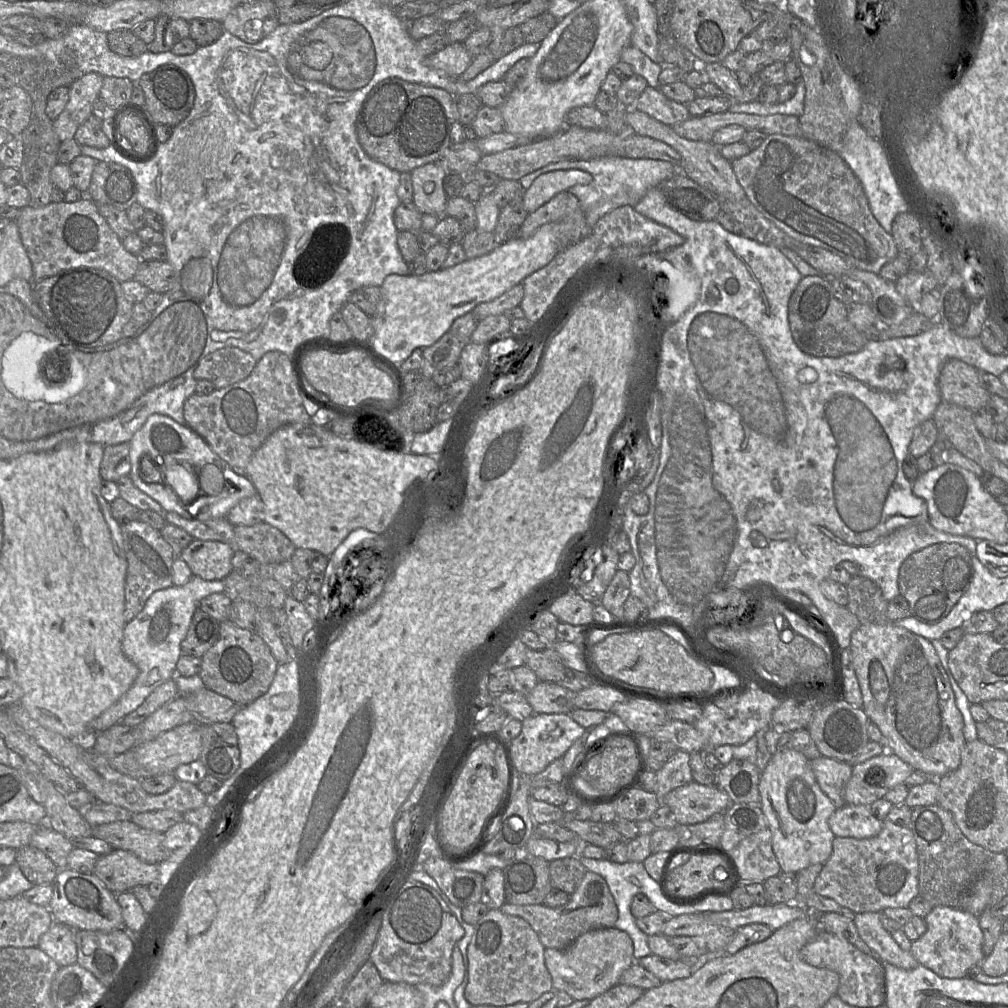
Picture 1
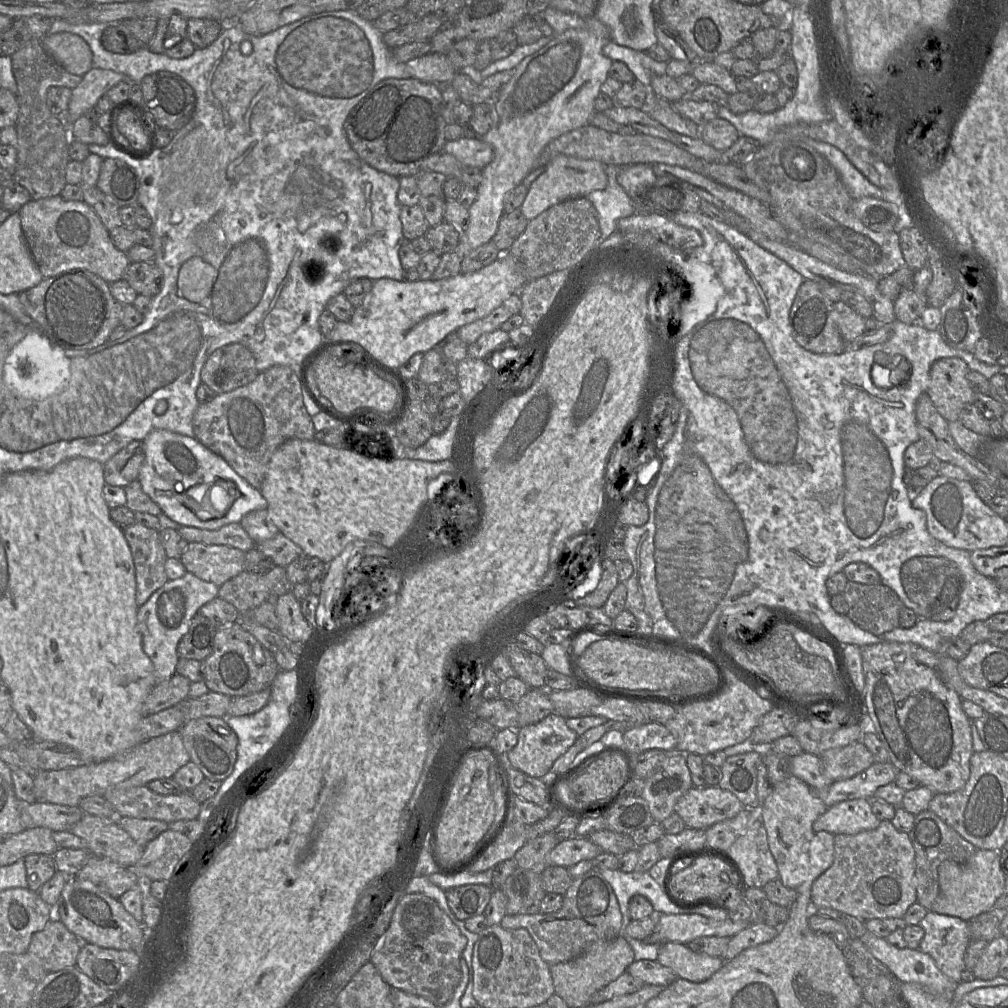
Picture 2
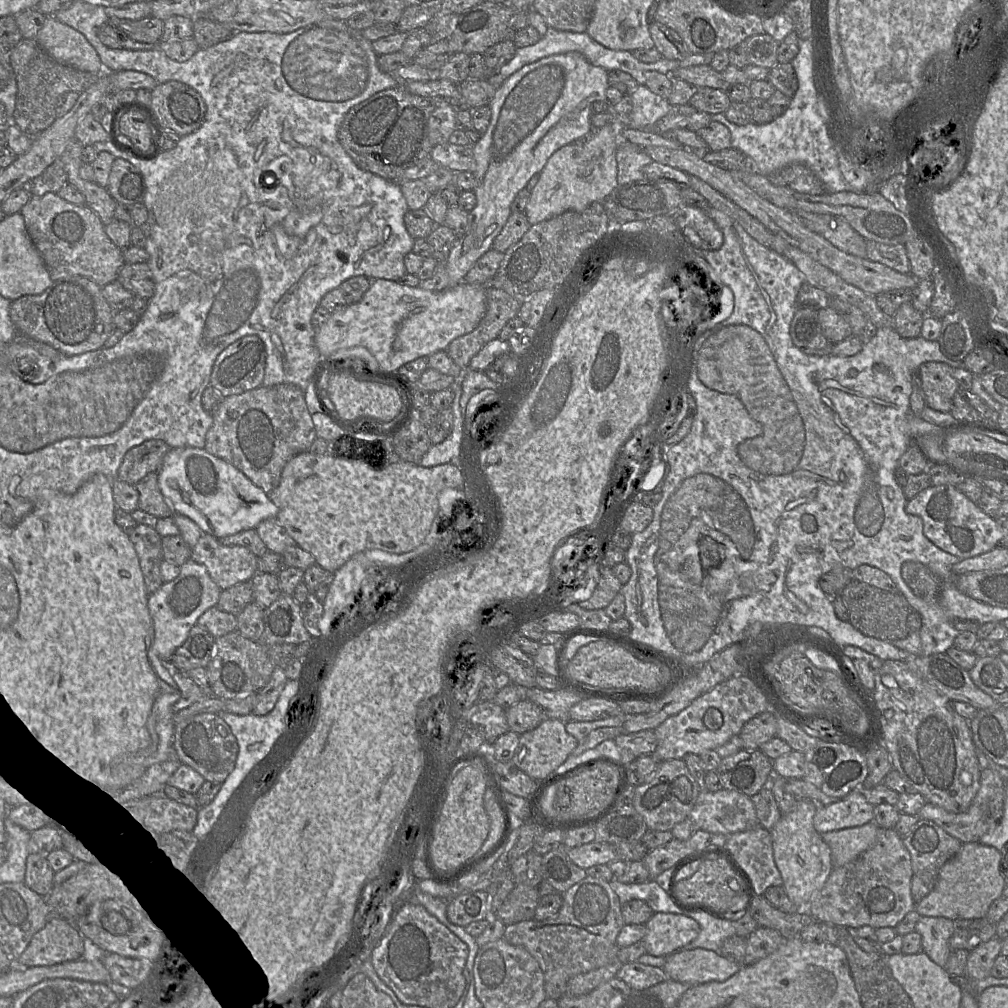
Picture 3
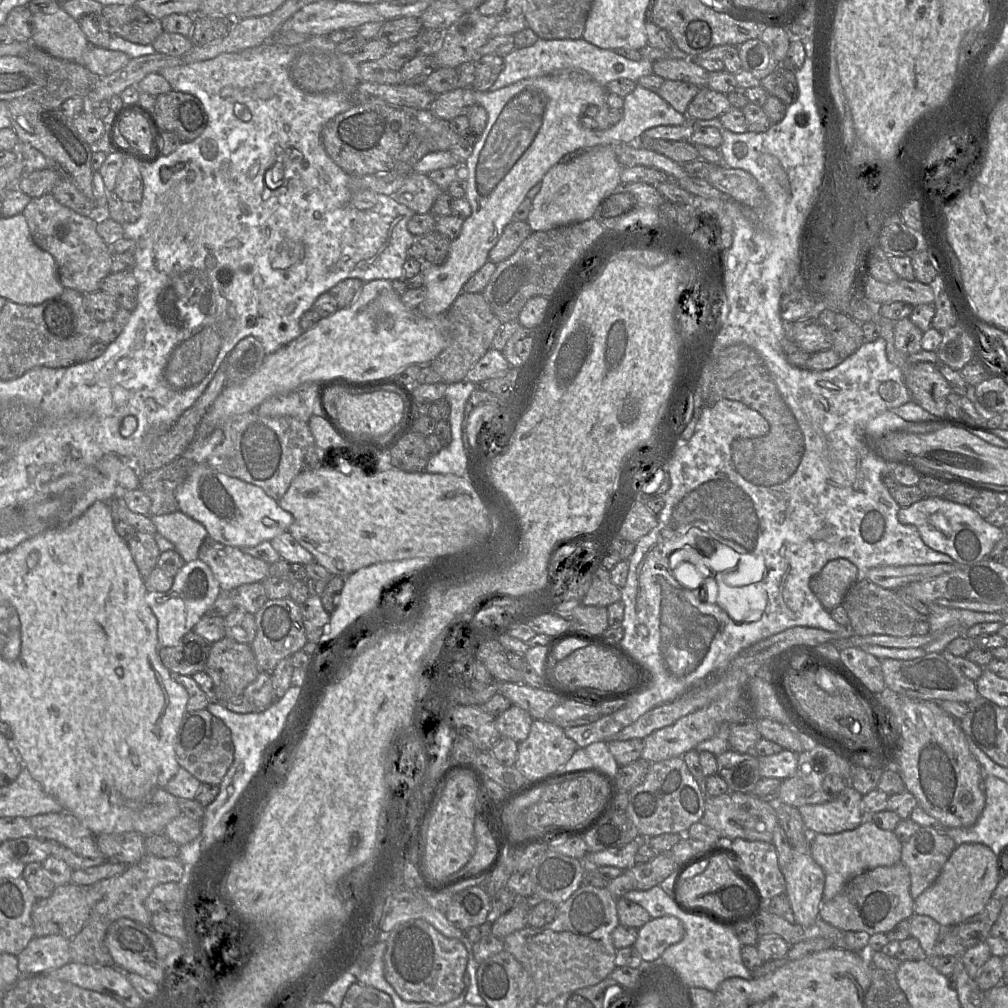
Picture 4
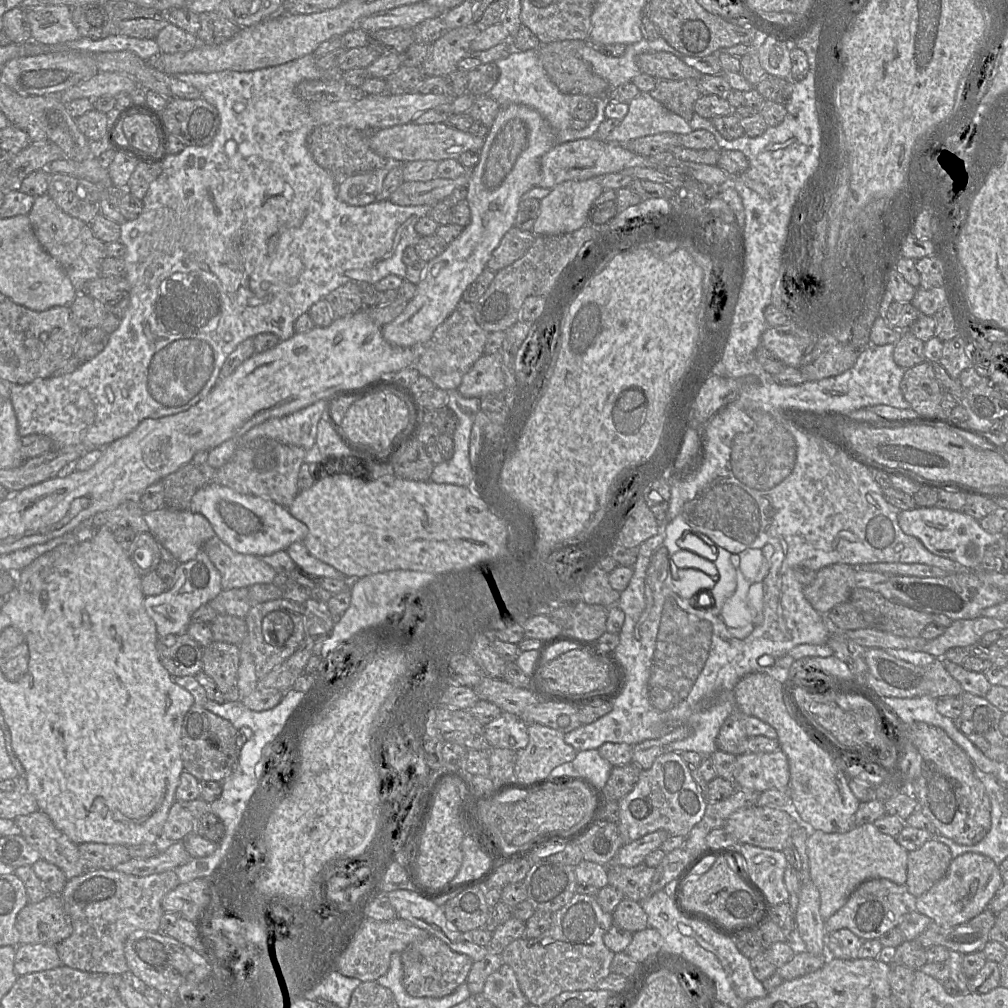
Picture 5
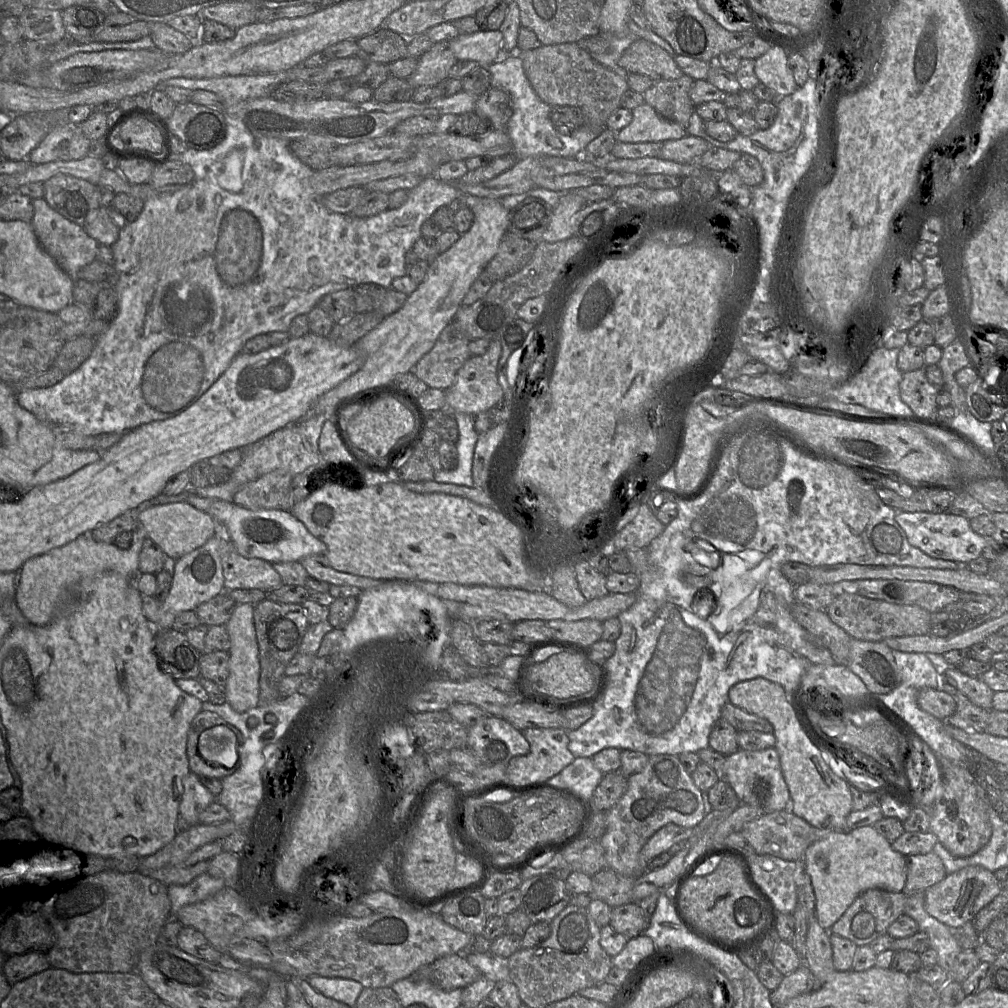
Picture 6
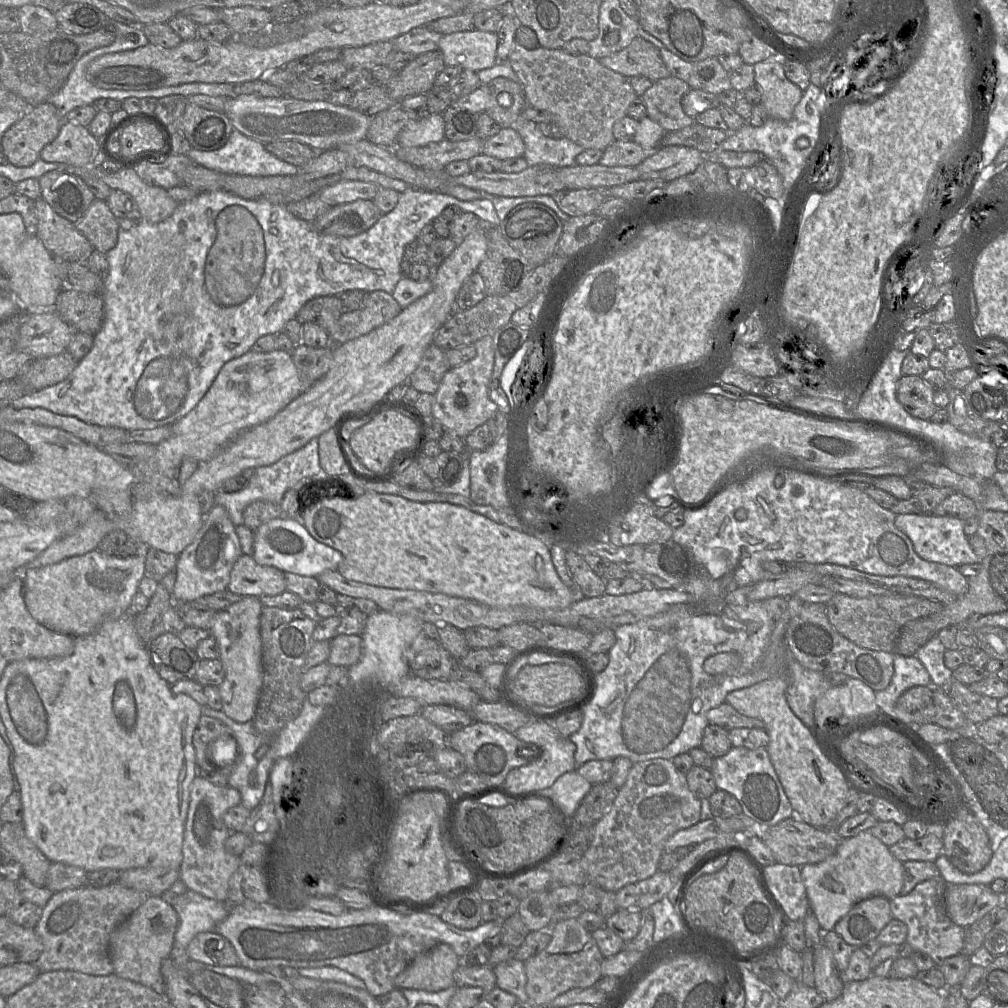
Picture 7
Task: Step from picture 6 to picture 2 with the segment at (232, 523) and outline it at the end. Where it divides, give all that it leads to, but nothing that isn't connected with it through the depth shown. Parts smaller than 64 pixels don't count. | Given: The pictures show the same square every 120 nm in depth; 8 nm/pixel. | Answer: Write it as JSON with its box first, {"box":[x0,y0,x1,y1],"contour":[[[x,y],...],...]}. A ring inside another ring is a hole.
{"box":[138,430,268,530],"contour":[[[154,430],[142,441],[145,460],[138,481],[144,492],[174,522],[204,530],[239,523],[249,512],[267,510],[268,503],[260,490],[239,476],[219,455],[195,437],[167,430]]]}

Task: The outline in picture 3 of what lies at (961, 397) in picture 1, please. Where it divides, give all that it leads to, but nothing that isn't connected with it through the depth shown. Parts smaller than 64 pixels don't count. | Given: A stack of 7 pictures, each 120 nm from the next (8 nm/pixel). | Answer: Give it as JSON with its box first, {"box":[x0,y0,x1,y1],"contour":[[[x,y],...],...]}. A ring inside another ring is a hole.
{"box":[918,362,959,413],"contour":[[[925,362],[919,367],[918,373],[926,405],[950,413],[953,397],[959,390],[952,376],[952,367],[941,362]]]}

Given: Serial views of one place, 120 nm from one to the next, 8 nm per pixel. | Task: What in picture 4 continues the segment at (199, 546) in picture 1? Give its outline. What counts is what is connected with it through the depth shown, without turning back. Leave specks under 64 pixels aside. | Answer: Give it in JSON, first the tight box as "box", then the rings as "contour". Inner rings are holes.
{"box":[198,536,270,592],"contour":[[[209,536],[200,546],[198,559],[209,566],[221,591],[230,592],[241,585],[263,582],[269,577],[270,564]]]}

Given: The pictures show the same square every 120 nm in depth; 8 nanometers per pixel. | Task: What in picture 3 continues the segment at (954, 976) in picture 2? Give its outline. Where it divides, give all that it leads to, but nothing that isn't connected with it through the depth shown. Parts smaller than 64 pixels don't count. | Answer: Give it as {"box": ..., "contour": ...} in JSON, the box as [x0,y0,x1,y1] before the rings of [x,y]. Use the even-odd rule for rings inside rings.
{"box":[915,916,954,967],"contour":[[[922,916],[915,931],[922,936],[922,951],[940,967],[944,967],[952,952],[949,939],[954,932],[954,921],[944,917]]]}

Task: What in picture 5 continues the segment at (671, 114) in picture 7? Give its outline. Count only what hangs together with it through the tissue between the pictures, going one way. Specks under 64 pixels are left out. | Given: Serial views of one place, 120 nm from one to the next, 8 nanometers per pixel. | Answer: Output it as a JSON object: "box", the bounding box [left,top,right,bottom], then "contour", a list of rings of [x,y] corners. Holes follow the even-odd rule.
{"box":[649,78,701,122],"contour":[[[694,78],[681,80],[658,80],[649,94],[666,109],[690,122],[694,114],[694,104],[701,96],[698,81]]]}

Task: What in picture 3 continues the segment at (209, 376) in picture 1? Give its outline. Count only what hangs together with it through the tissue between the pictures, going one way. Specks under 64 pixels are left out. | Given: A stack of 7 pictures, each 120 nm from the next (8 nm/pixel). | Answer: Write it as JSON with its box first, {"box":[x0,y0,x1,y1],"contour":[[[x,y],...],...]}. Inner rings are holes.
{"box":[210,335,266,398],"contour":[[[256,335],[238,339],[217,357],[210,386],[225,398],[258,388],[263,383],[266,352]]]}

